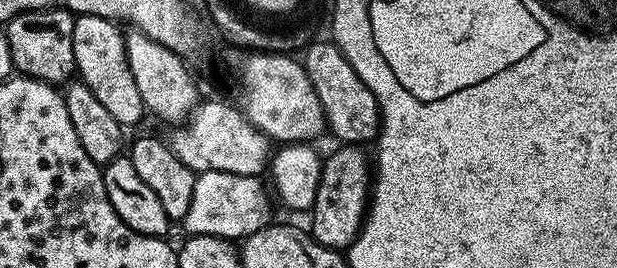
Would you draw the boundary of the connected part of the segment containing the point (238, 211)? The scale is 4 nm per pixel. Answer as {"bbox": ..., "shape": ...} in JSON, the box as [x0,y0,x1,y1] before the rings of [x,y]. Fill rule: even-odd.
{"bbox":[183,172,275,241],"shape":[[[200,172],[195,181],[195,190],[191,192],[191,205],[187,208],[187,217],[183,221],[184,234],[210,235],[230,241],[244,241],[251,233],[268,227],[274,218],[275,203],[271,198],[270,188],[266,184],[265,188],[261,181],[256,175]]]}

